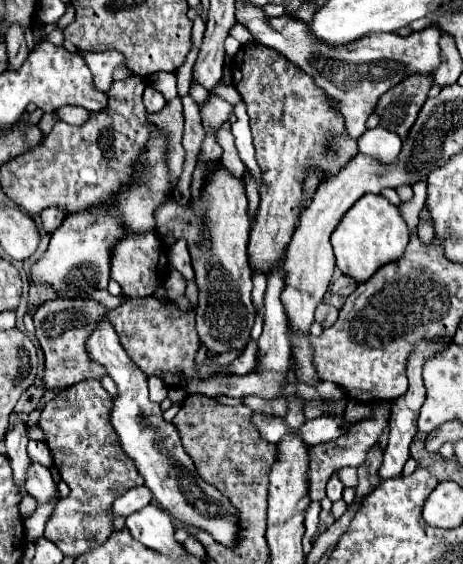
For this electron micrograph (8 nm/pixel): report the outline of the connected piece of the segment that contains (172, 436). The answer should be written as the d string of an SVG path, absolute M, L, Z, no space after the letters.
M99 319L97 327L85 341L87 355L93 363L105 367L107 375L117 385L117 397L111 399L111 425L119 437L119 443L129 459L133 459L139 475L145 479L145 487L153 493L155 501L175 519L183 521L189 527L205 529L213 535L215 541L223 545L233 545L237 539L237 513L233 505L223 497L215 487L205 483L193 459L185 453L181 445L181 437L173 423L163 419L163 411L159 403L149 399L147 377L145 373L129 359L127 351L119 343L119 337L113 325L107 319Z

